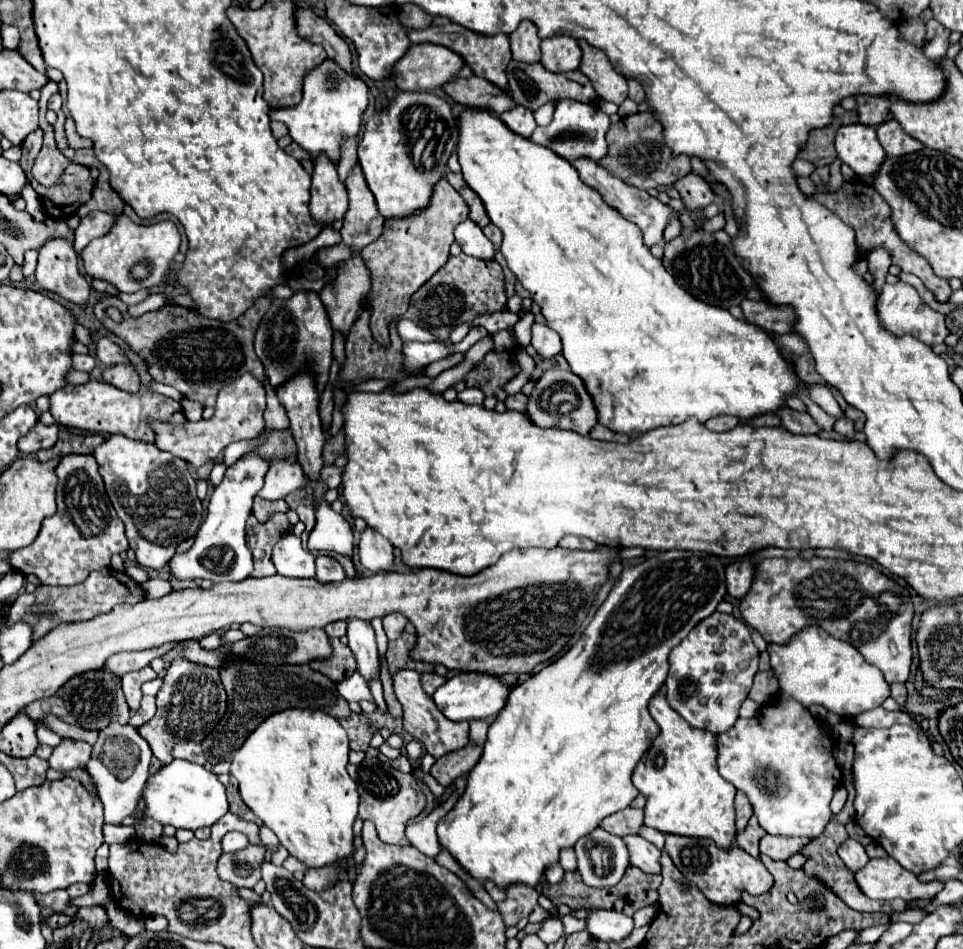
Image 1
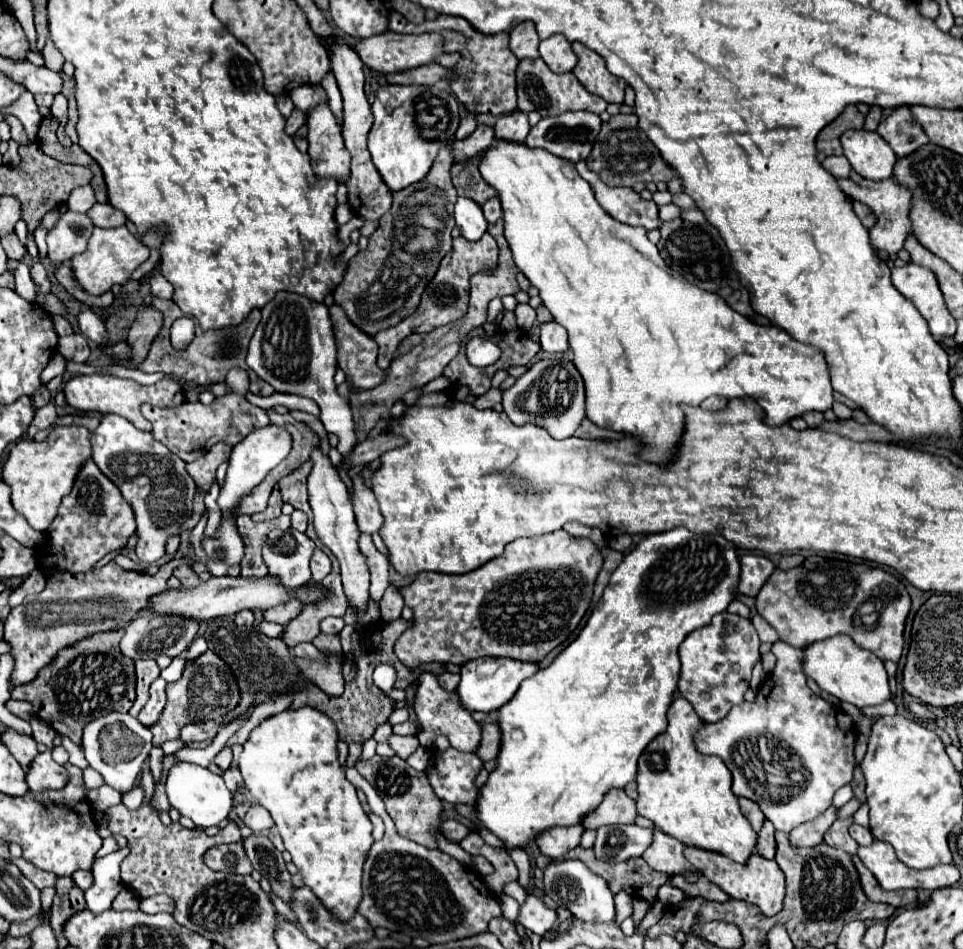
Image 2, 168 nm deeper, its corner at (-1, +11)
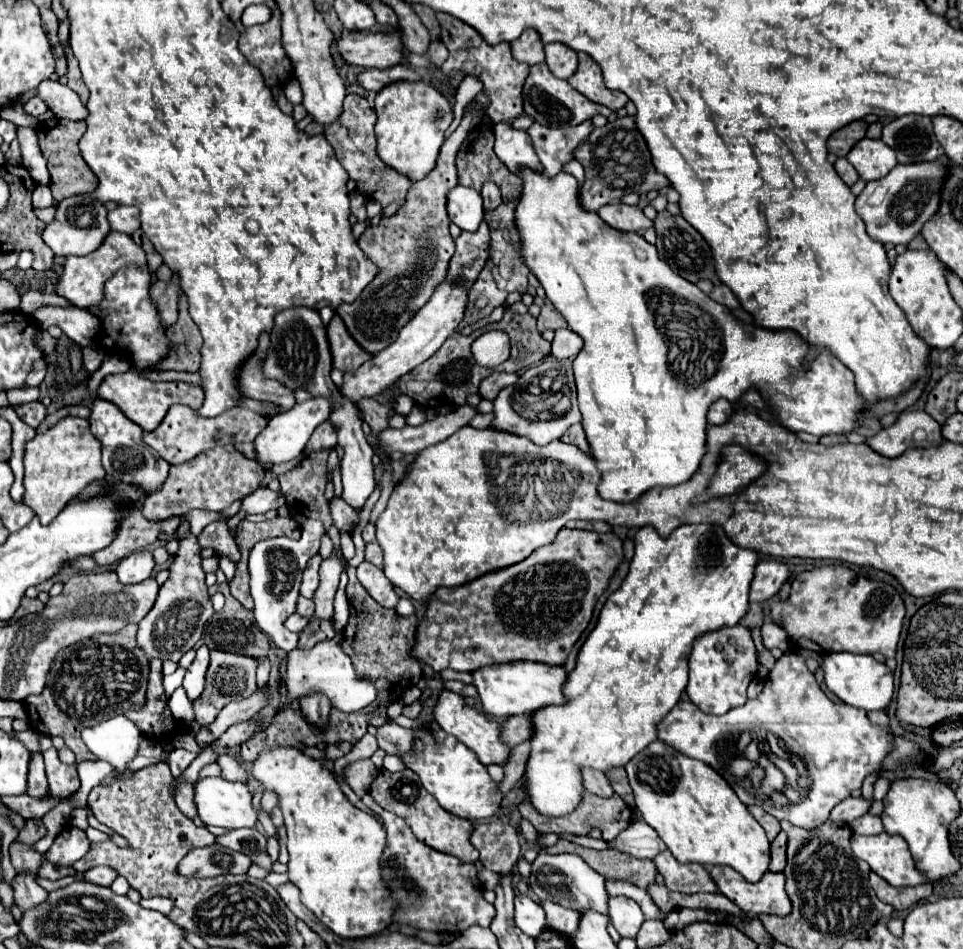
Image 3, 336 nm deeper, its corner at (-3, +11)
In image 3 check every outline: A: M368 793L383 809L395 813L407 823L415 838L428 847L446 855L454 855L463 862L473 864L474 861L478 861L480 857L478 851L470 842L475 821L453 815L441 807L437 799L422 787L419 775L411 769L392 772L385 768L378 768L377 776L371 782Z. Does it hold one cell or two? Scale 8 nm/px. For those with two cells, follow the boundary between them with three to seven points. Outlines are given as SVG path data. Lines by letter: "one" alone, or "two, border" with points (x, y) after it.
A: one

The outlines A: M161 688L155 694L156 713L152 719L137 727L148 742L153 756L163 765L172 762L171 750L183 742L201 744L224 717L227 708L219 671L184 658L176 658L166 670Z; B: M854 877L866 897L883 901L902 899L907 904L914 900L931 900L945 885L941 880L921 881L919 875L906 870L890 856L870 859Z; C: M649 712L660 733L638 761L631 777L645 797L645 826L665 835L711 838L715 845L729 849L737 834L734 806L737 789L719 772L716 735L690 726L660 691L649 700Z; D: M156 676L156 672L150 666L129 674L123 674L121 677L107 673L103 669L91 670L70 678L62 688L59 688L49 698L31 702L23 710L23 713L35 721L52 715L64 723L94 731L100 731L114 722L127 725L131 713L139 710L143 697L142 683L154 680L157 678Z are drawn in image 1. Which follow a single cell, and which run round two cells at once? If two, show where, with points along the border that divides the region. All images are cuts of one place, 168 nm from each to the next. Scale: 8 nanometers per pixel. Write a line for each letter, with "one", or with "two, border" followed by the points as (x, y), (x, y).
A: one
B: one
C: one
D: two, border (121, 677), (120, 687), (128, 709), (131, 712)

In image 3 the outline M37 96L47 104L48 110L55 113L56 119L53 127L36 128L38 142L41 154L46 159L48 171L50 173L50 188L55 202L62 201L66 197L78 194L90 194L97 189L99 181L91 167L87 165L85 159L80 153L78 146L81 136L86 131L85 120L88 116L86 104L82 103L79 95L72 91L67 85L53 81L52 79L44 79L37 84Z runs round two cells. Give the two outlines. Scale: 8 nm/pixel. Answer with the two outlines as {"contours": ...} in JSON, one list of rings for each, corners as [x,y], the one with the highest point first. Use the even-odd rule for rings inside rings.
{"contours":[[[[49,78],[37,84],[36,90],[37,96],[47,104],[48,110],[55,113],[56,118],[70,121],[87,118],[86,104],[82,103],[79,95],[67,85]]],[[[53,119],[53,127],[36,128],[41,154],[46,159],[48,171],[50,173],[50,188],[55,202],[62,201],[66,197],[78,194],[90,194],[97,189],[99,181],[91,167],[87,165],[80,153],[78,146],[81,136],[86,131],[85,120],[70,121],[66,119]]]]}

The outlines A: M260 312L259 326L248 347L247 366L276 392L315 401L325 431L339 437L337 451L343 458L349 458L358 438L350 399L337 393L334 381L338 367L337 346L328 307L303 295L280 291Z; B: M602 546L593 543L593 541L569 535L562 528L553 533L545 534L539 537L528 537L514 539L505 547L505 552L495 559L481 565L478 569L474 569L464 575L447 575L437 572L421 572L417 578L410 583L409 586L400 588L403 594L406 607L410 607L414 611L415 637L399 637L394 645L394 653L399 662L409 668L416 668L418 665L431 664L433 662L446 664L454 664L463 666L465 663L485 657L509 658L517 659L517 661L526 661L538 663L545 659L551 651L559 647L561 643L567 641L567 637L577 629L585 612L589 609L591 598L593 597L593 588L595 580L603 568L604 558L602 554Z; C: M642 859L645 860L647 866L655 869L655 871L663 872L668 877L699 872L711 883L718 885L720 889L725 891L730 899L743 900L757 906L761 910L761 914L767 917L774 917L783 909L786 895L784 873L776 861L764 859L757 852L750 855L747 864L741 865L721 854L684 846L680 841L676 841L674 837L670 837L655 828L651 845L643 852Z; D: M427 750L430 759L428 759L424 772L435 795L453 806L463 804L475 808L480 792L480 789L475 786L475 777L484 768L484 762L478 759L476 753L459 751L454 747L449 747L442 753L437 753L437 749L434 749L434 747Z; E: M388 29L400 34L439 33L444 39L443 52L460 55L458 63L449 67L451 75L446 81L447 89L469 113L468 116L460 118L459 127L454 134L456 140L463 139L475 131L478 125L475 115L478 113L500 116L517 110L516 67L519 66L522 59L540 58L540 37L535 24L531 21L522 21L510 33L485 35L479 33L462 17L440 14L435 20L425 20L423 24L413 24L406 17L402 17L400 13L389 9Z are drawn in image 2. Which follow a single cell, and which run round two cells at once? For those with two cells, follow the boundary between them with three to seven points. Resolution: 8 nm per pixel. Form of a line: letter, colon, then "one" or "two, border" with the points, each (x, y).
A: one
B: one
C: two, border (684, 846), (683, 853), (685, 858), (697, 871)
D: one
E: two, border (508, 33), (508, 46), (519, 60)

